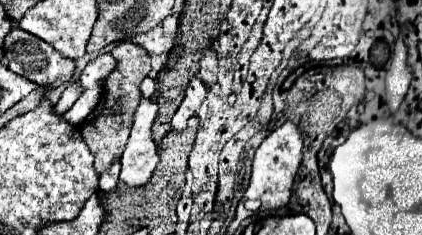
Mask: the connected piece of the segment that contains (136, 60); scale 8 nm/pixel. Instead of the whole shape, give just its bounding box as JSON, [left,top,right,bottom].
[81,42,151,174]

